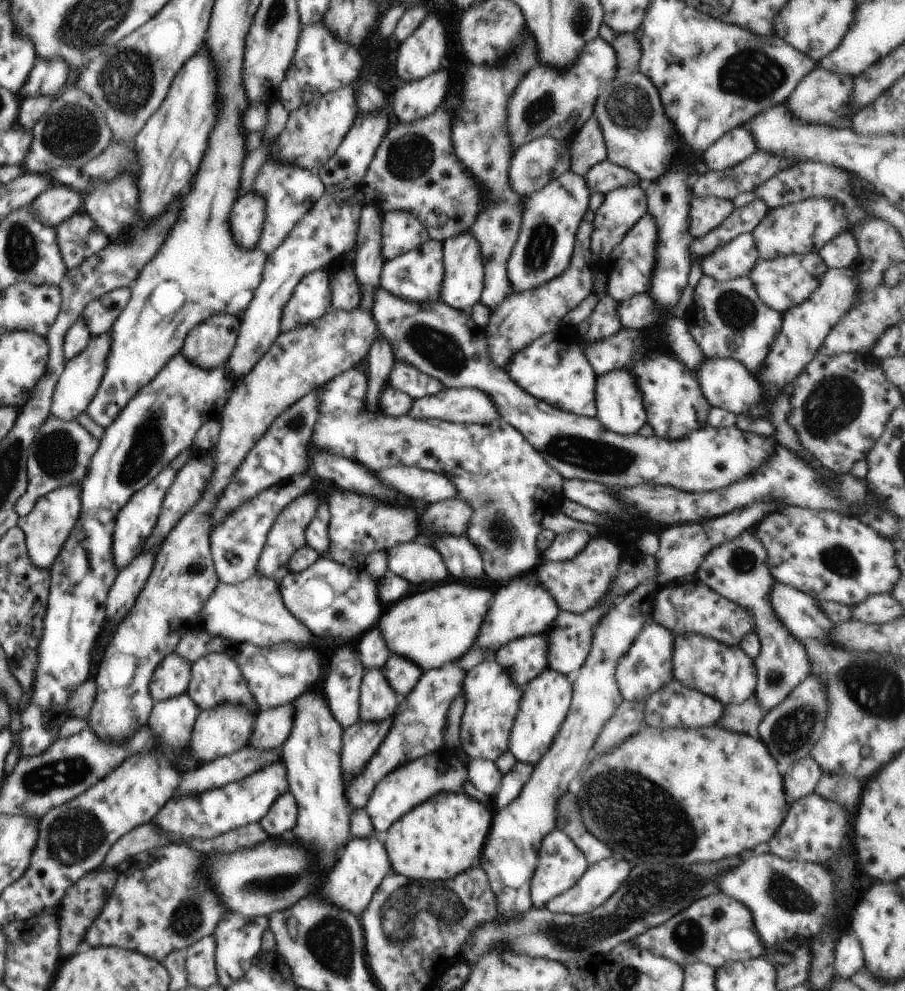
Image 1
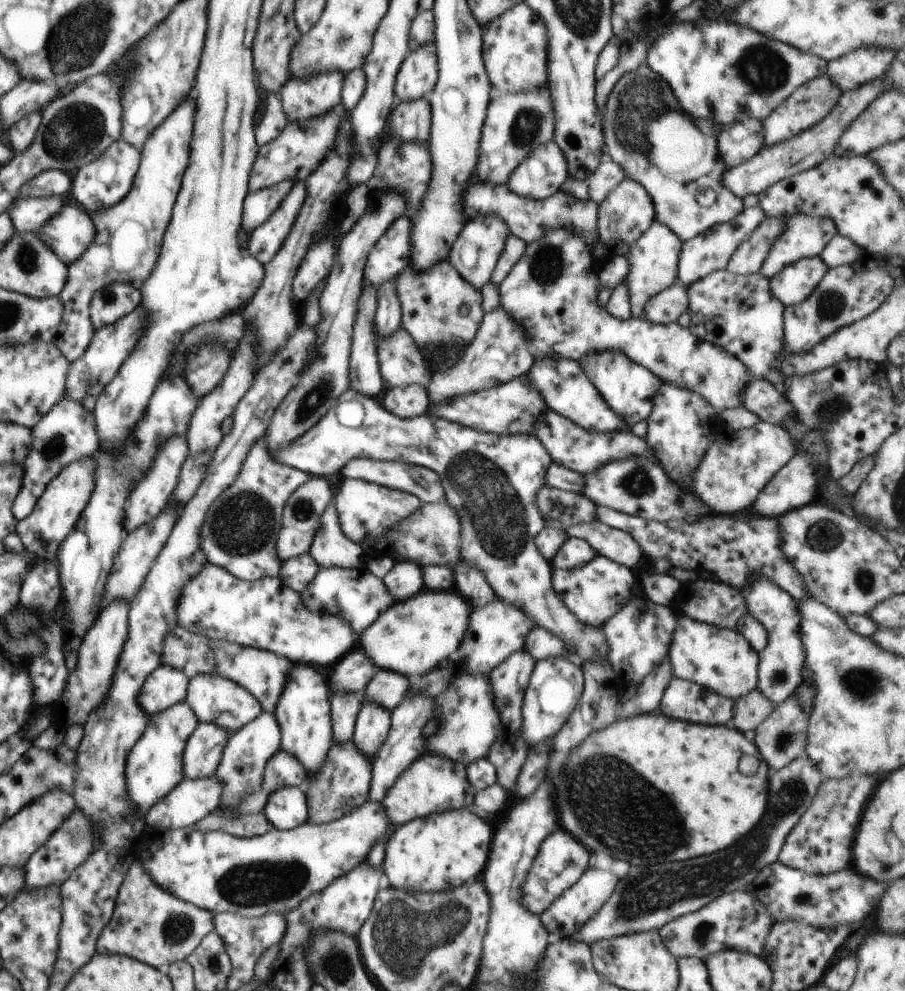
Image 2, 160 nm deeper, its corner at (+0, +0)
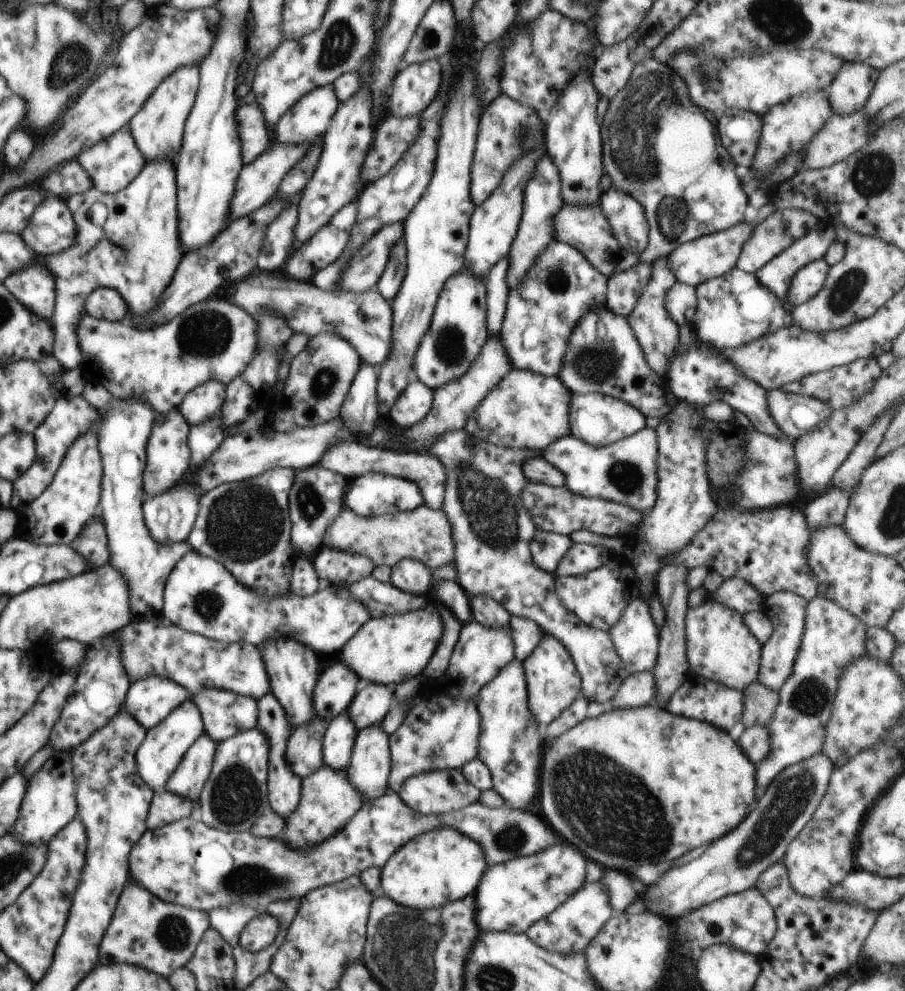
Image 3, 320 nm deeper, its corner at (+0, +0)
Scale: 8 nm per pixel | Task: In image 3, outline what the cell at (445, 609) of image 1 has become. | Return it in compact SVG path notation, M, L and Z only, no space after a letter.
M432 606L416 612L372 617L339 650L340 660L359 679L379 685L397 686L422 676L442 634L441 618Z

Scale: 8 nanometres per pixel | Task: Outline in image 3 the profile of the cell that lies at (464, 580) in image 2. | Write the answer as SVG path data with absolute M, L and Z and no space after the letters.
M479 596L469 599L473 620L482 626L506 629L511 621L511 614L493 598Z

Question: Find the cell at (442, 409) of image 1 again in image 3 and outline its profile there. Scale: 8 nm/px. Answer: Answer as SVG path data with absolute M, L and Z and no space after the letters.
M532 371L510 372L505 376L487 395L486 398L474 409L470 418L466 421L466 432L474 435L477 439L488 441L494 445L506 448L528 449L540 451L556 442L558 439L570 434L571 392L558 376L544 376Z

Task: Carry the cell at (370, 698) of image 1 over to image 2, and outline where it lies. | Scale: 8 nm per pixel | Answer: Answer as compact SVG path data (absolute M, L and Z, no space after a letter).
M374 703L361 705L357 716L353 743L370 762L382 748L391 729L391 713Z

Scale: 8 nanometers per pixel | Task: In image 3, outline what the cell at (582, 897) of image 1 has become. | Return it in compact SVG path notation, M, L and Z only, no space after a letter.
M601 880L595 883L585 882L576 894L573 894L554 912L534 923L525 933L530 940L550 952L563 955L583 953L613 913L608 895L601 886Z

